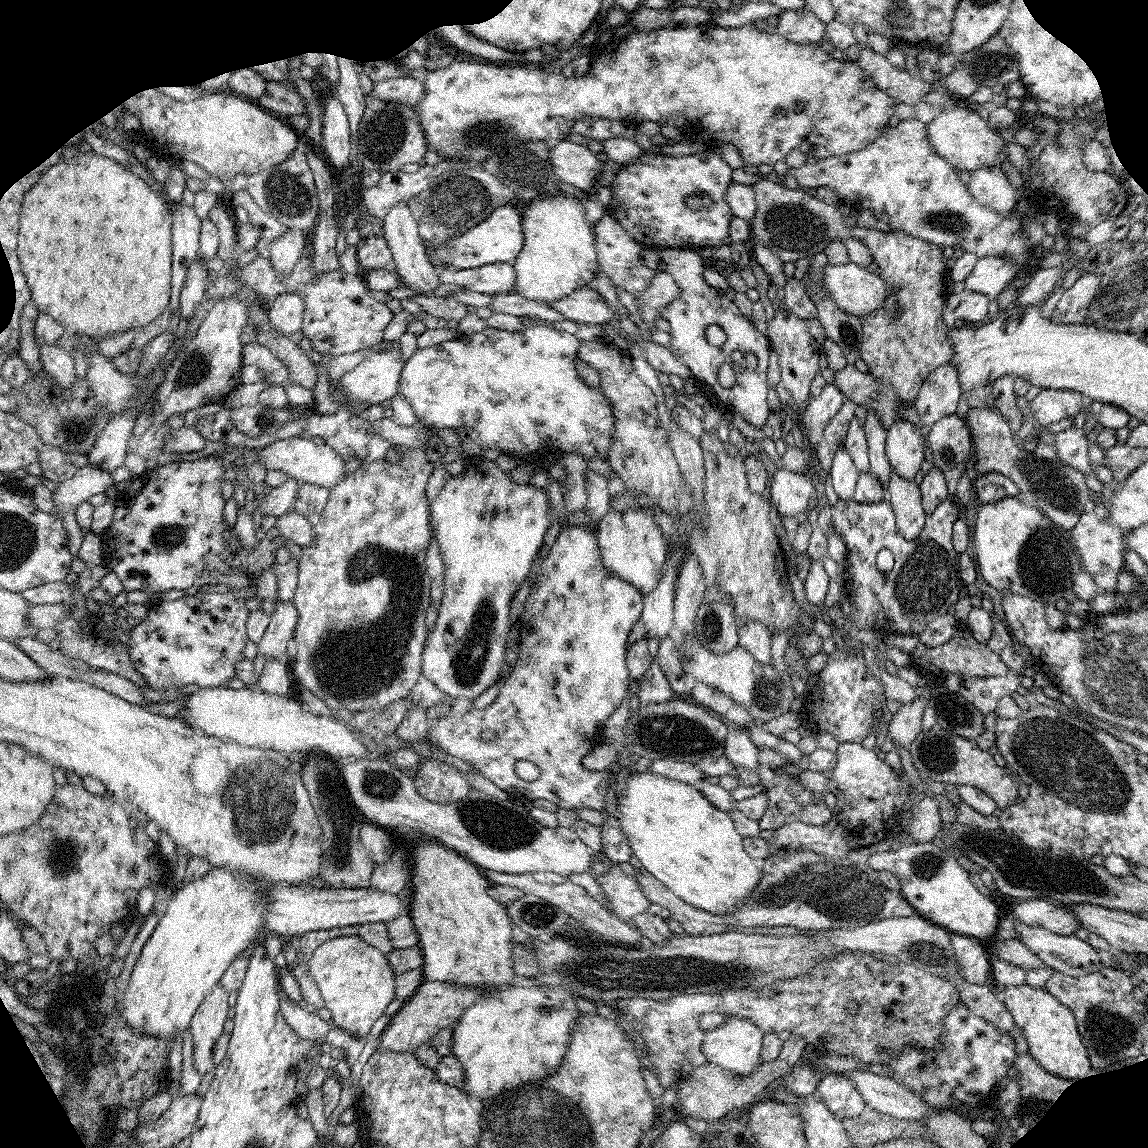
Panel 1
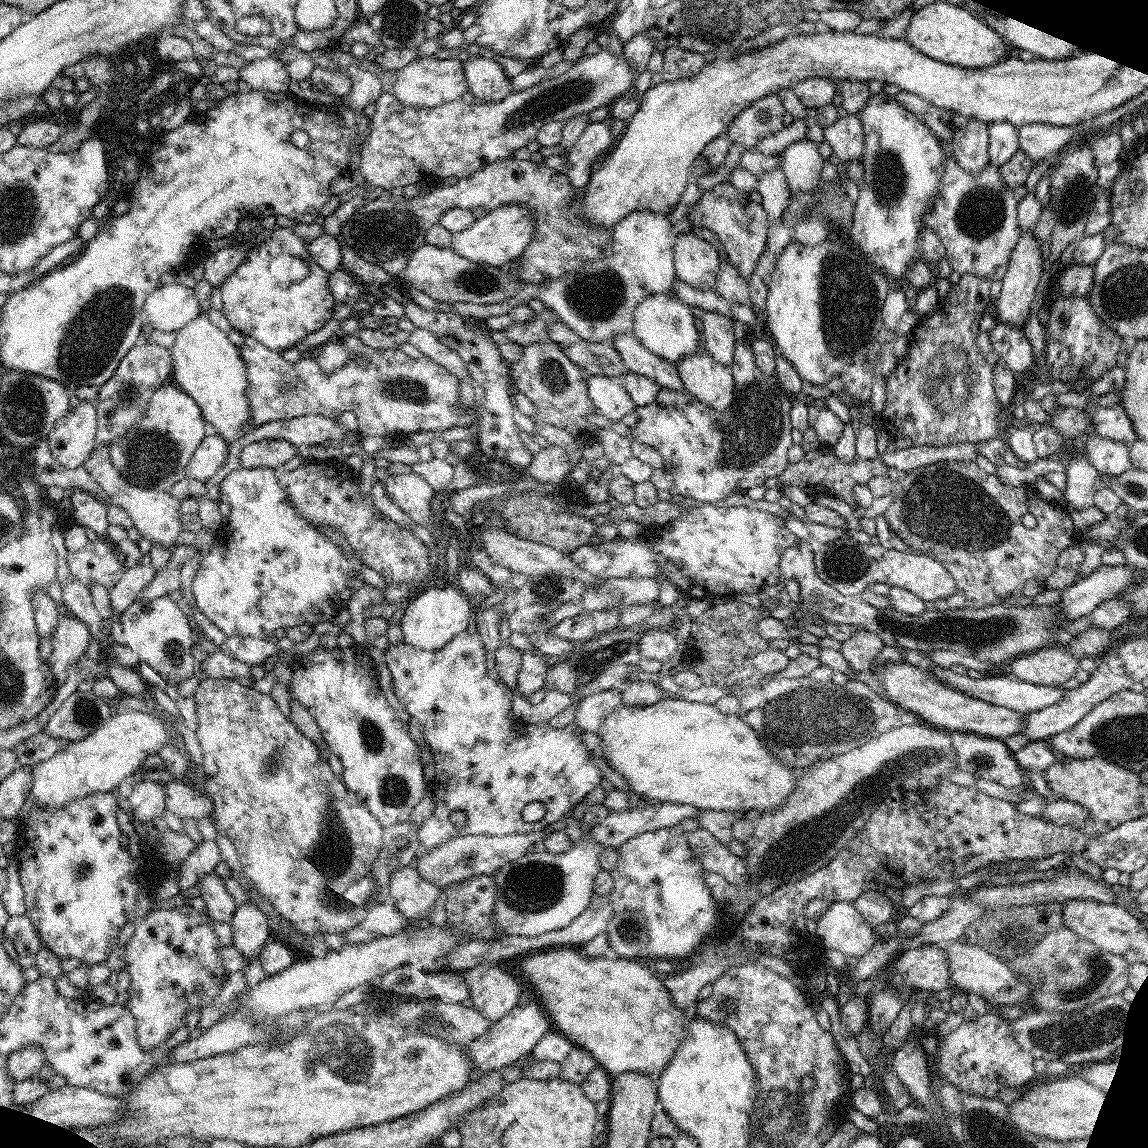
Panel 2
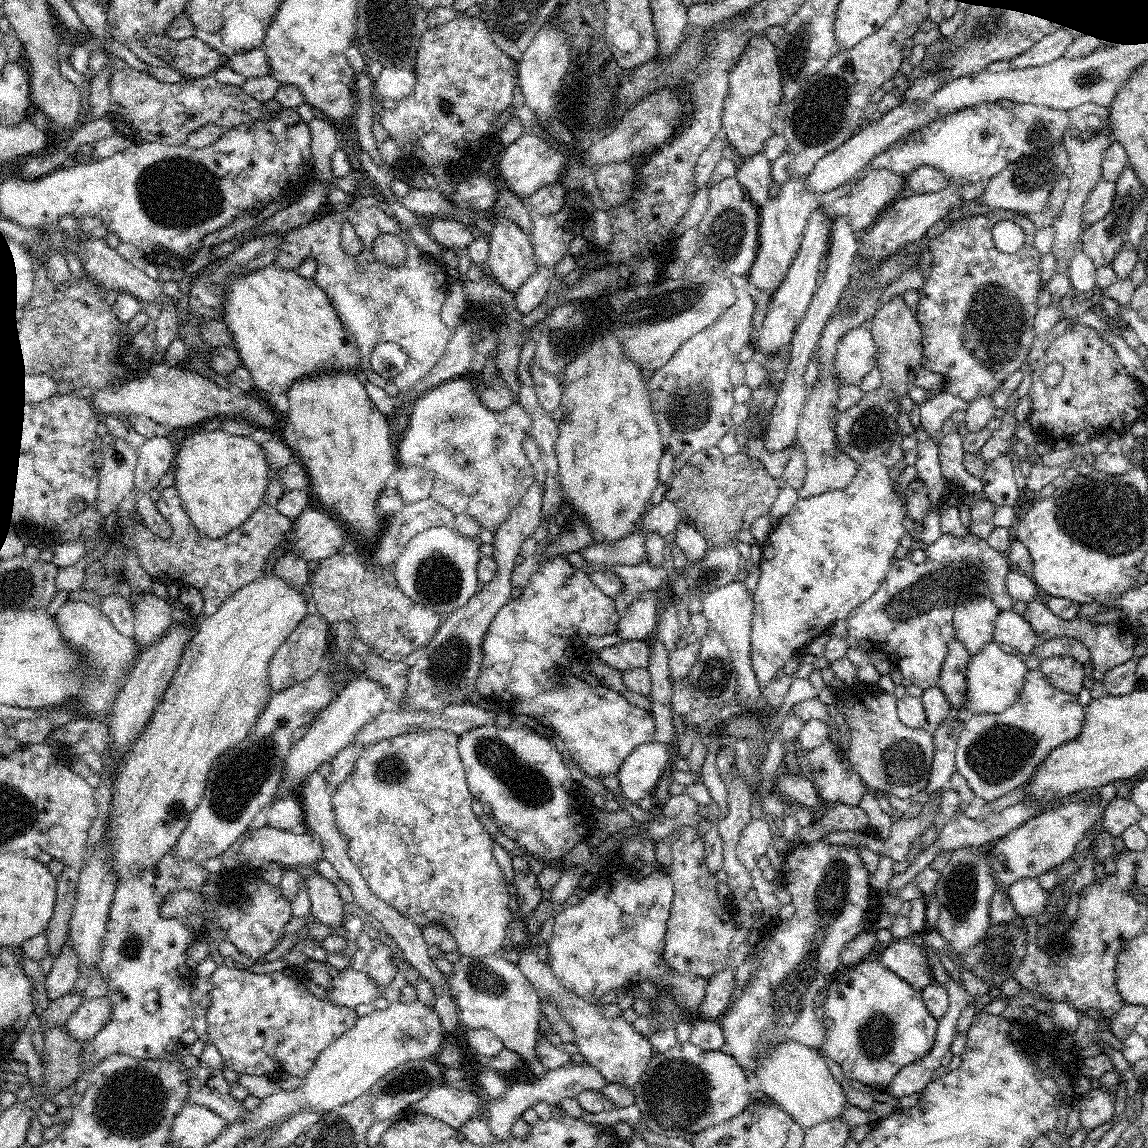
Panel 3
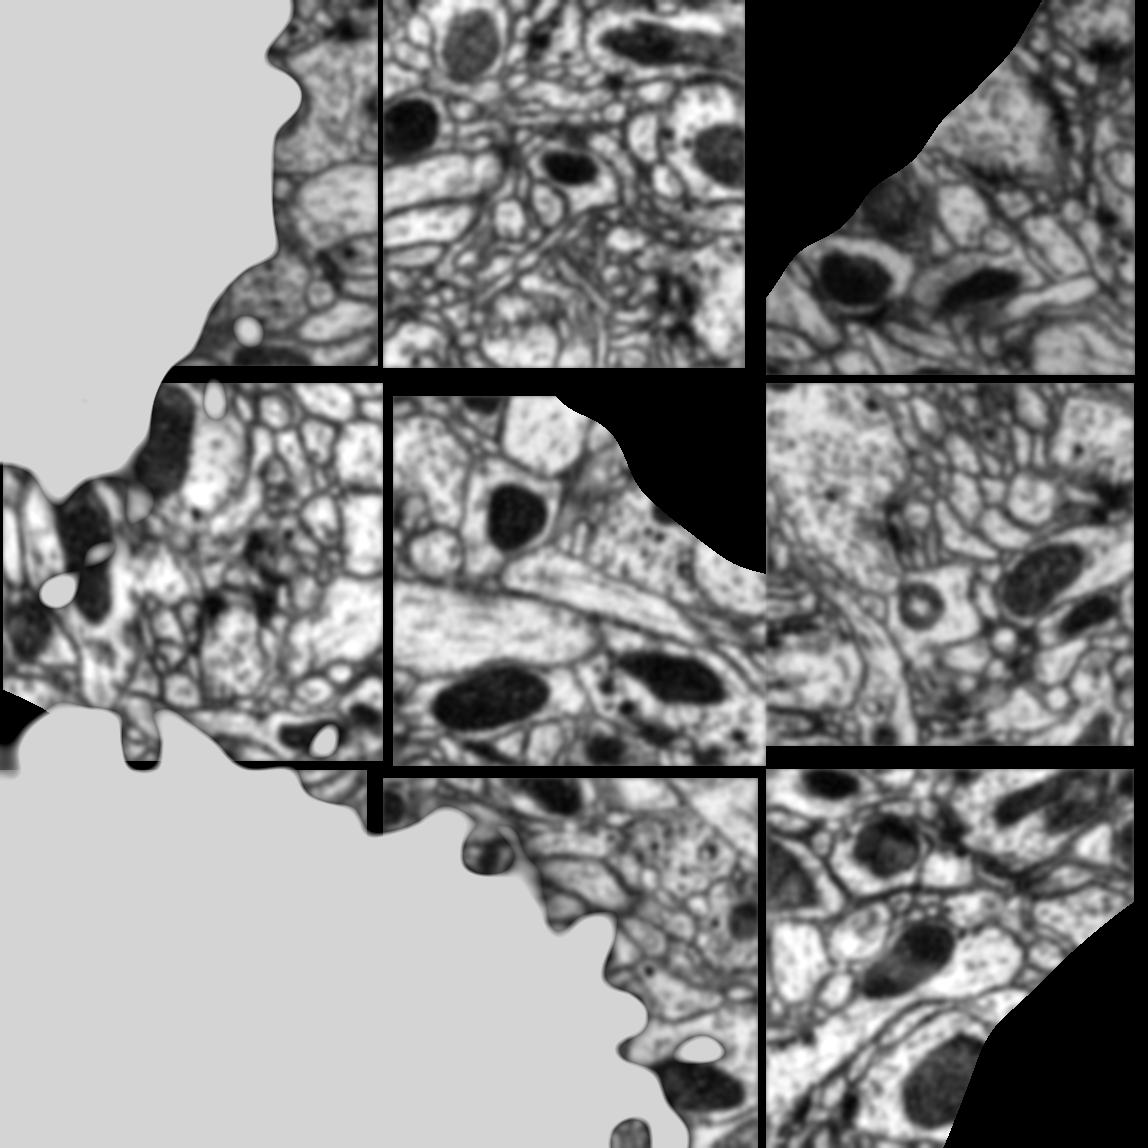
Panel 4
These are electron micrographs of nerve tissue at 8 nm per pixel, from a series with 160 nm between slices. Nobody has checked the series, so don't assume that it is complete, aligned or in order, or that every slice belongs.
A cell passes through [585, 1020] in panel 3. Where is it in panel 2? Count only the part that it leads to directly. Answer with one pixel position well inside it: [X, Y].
[154, 514]

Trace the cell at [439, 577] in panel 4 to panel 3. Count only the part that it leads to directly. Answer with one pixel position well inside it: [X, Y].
[153, 616]

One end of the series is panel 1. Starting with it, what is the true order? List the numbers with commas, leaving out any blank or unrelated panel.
1, 2, 3, 4

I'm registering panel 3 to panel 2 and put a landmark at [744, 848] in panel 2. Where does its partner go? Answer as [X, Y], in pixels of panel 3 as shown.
[533, 396]

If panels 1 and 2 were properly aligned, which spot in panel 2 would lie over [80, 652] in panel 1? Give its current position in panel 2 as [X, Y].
[90, 1056]

